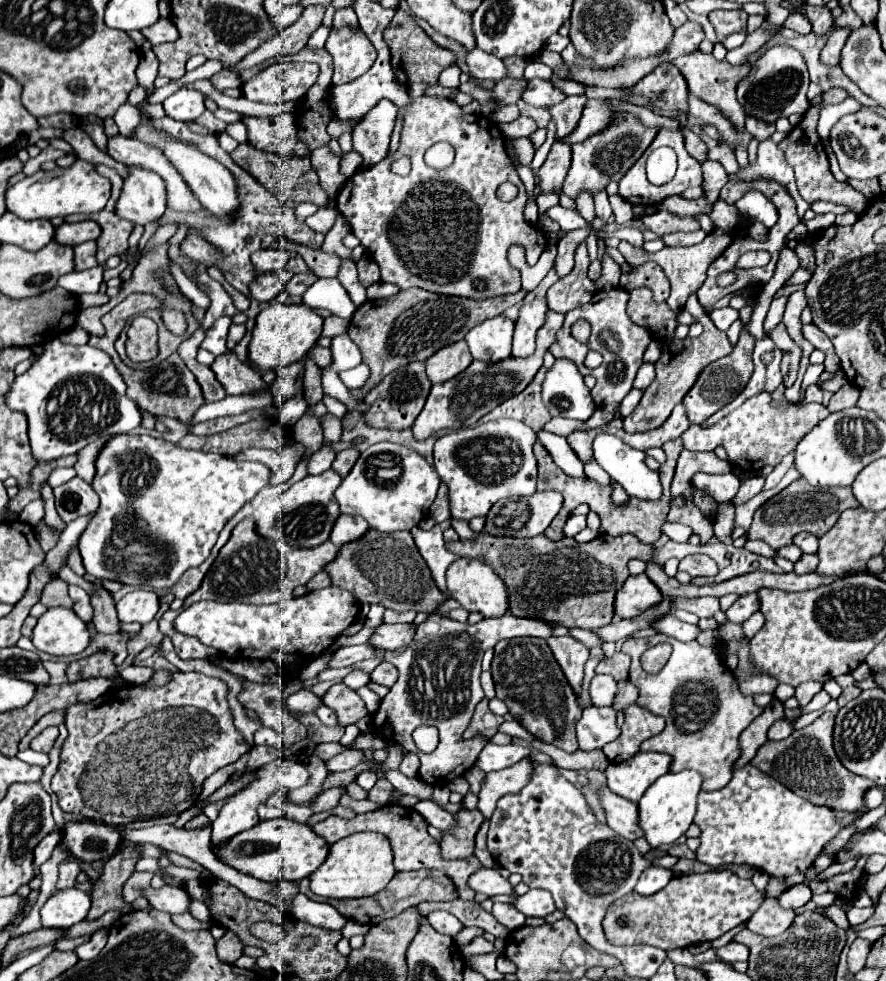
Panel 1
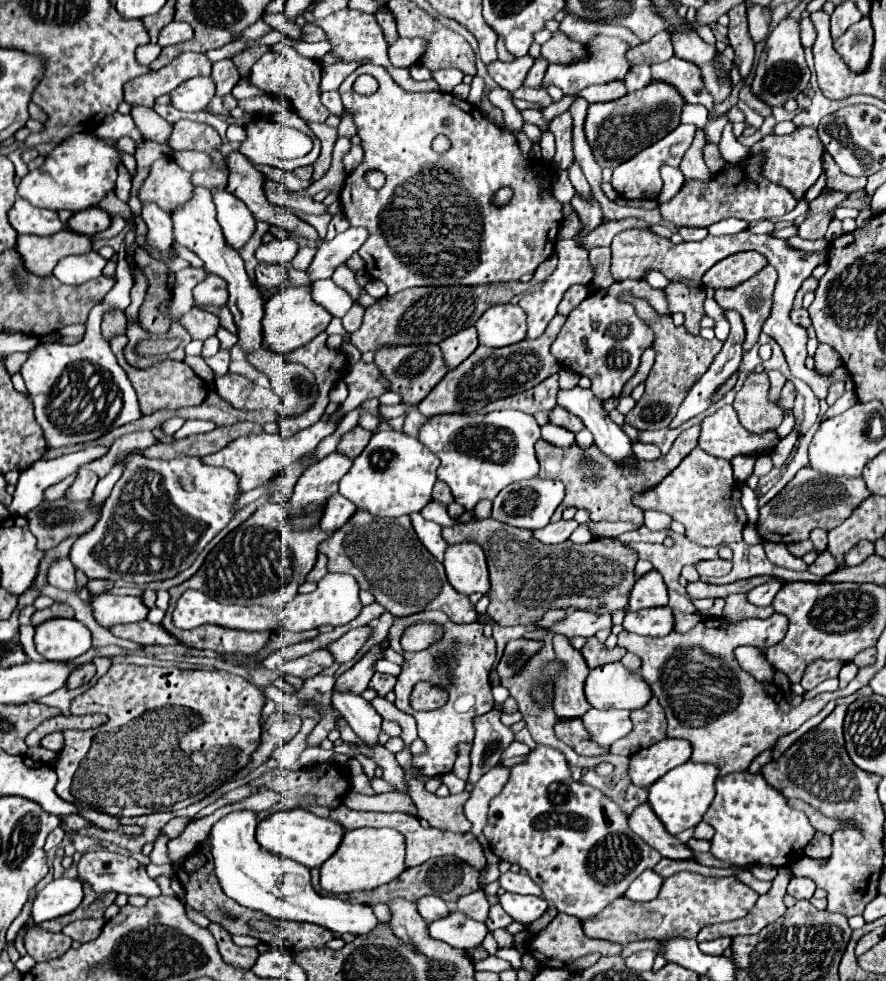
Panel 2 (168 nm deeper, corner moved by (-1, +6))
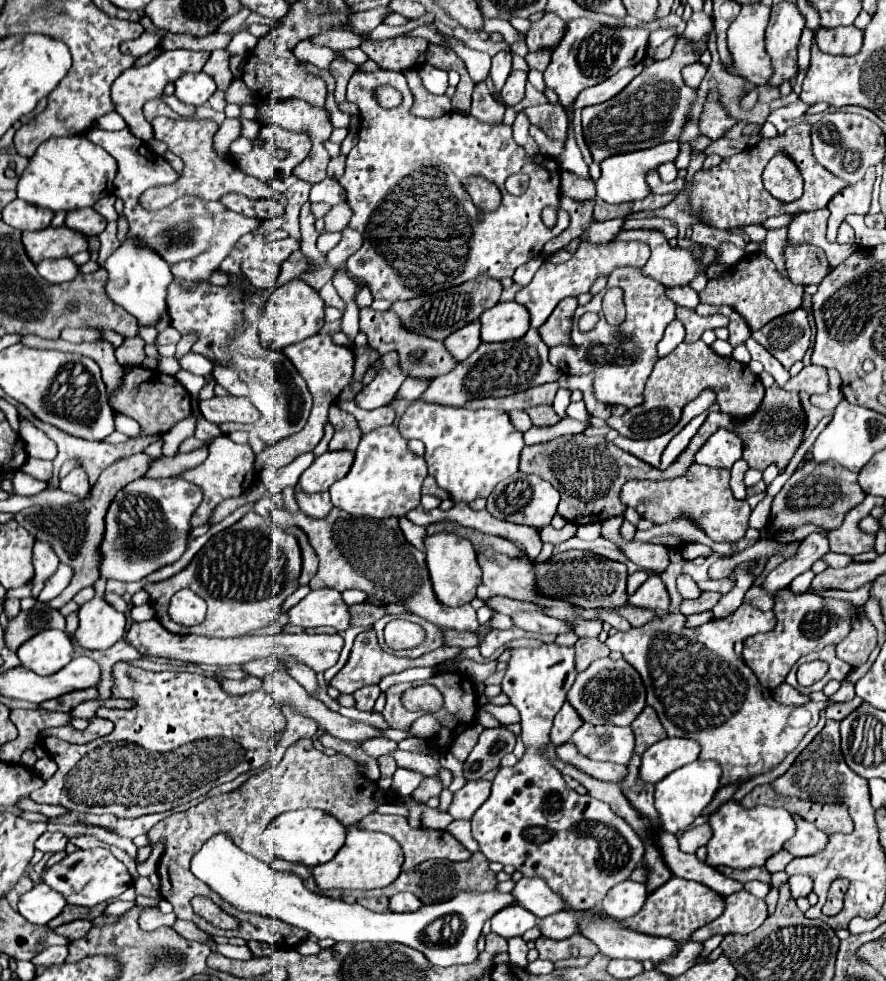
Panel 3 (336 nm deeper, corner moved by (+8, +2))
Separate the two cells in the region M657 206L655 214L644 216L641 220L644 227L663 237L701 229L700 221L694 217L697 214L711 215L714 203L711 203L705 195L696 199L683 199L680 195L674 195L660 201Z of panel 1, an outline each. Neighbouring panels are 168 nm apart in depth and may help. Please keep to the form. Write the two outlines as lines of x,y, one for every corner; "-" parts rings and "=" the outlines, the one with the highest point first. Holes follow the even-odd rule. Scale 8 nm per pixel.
680,195
667,197
666,200
660,201
658,209
669,210
681,217
695,217
697,214
711,215
714,203
711,203
705,195
696,199
683,199
=
658,209
655,214
644,216
641,220
644,227
660,237
668,234
690,233
701,229
698,219
681,217
665,209

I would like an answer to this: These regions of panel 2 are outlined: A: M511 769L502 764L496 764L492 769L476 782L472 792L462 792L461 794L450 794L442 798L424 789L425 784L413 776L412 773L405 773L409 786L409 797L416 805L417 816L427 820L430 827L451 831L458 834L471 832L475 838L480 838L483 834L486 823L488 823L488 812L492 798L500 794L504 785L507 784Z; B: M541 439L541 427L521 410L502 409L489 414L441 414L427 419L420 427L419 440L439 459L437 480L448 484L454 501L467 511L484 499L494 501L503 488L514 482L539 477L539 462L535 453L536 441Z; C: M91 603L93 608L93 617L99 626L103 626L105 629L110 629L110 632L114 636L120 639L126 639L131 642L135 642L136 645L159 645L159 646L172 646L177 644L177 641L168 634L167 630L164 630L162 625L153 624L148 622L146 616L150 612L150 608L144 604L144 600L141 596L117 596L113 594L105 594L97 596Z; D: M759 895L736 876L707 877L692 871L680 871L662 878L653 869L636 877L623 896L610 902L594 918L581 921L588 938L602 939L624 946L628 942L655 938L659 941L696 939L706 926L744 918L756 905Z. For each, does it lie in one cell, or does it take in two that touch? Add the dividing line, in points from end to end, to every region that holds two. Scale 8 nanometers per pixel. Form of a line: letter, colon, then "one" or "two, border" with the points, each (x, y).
A: two, border (469, 792), (462, 806), (462, 811), (470, 823), (470, 831)
B: one
C: two, border (145, 619), (119, 623), (108, 628)
D: two, border (665, 878), (661, 883), (659, 892), (652, 899), (634, 901), (623, 896)

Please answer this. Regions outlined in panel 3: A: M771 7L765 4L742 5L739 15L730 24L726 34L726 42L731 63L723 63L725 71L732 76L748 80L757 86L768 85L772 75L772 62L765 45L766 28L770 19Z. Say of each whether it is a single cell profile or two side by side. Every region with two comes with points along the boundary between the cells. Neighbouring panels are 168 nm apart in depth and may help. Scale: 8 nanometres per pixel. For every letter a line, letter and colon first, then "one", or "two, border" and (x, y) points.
A: one

